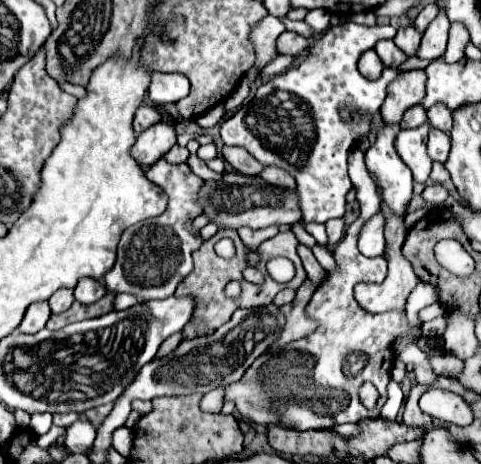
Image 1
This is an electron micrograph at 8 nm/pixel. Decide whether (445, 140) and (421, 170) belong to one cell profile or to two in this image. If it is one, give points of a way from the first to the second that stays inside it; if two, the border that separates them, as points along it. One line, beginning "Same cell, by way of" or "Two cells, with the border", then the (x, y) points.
Two cells, with the border (430, 126), (430, 131), (428, 132), (427, 153), (429, 154), (429, 157), (431, 157), (432, 162)

